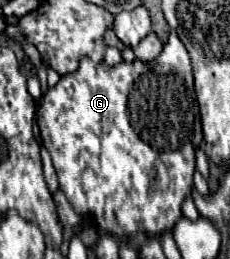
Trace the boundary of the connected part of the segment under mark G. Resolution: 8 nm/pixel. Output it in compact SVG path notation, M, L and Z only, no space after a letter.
M171 31L161 55L151 63L121 61L117 67L109 67L83 57L75 73L61 77L59 83L43 95L37 123L43 145L51 153L59 189L75 213L95 221L101 231L119 239L135 233L157 235L171 231L181 219L181 203L193 187L195 149L203 145L203 129L189 55L175 31Z

